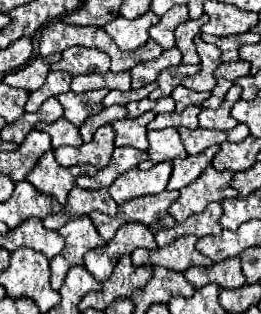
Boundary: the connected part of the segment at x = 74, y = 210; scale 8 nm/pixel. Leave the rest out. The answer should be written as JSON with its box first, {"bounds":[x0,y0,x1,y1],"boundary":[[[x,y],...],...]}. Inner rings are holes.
{"bounds":[42,187,118,231],"boundary":[[[74,187],[70,191],[70,195],[68,195],[68,203],[64,205],[64,209],[60,213],[56,213],[56,215],[48,215],[42,223],[44,223],[46,229],[58,231],[70,219],[78,219],[80,215],[90,215],[92,211],[100,211],[104,215],[114,215],[118,211],[118,205],[110,197],[108,189],[88,191],[88,189]]]}

